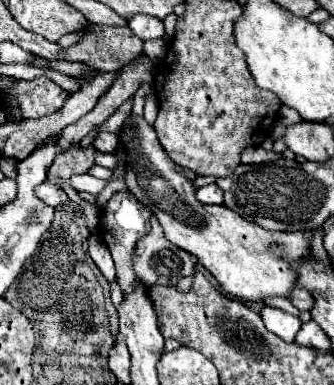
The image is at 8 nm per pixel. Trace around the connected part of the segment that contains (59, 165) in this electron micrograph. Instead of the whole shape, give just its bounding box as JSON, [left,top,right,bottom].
[47,143,97,189]

